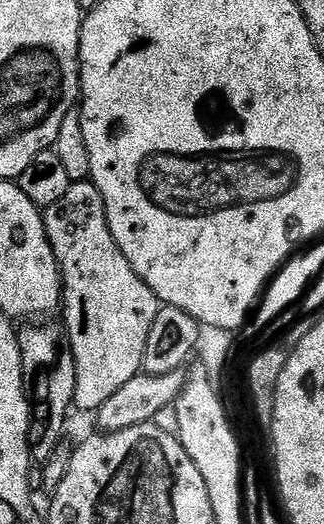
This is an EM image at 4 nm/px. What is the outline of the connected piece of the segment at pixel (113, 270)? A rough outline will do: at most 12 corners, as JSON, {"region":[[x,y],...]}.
{"region":[[101,191],[43,213],[91,415],[141,373],[161,303],[121,255]]}

